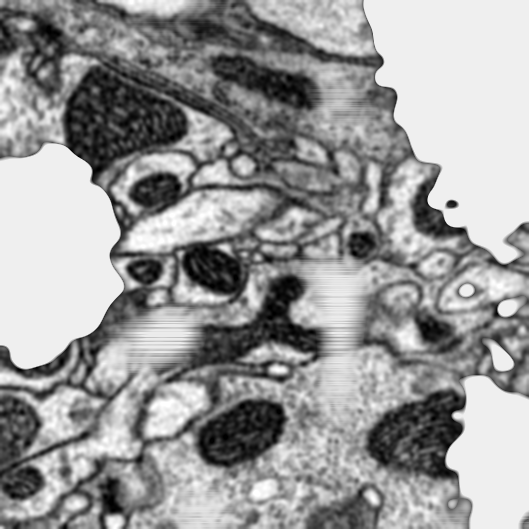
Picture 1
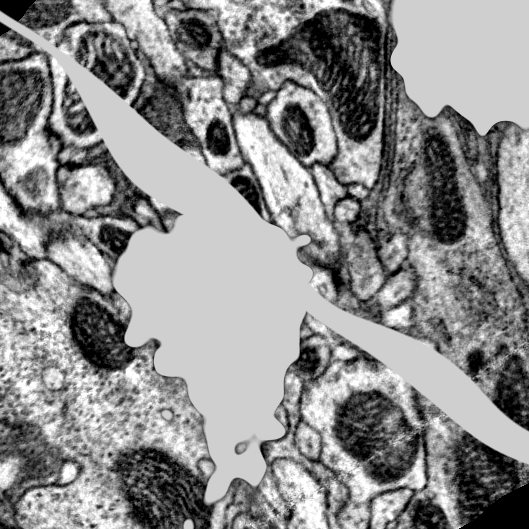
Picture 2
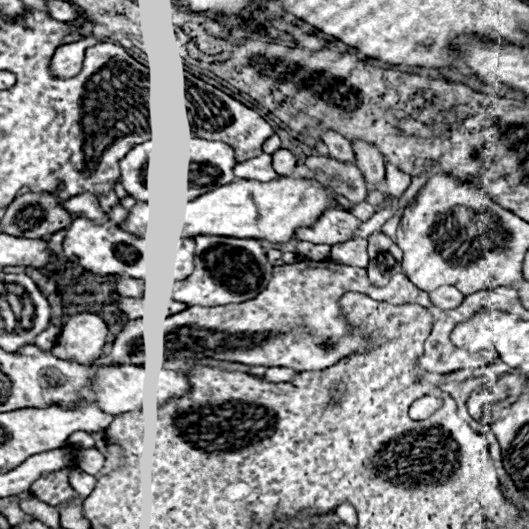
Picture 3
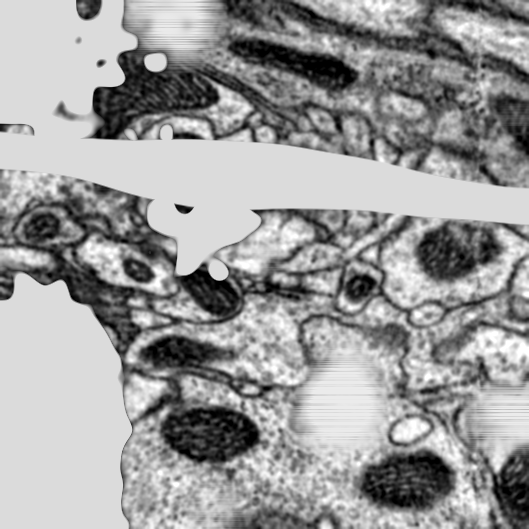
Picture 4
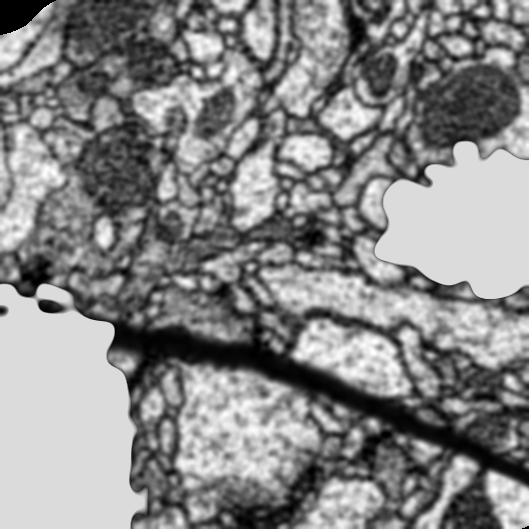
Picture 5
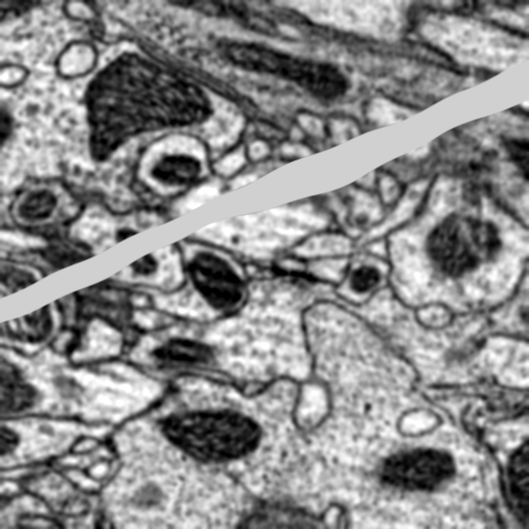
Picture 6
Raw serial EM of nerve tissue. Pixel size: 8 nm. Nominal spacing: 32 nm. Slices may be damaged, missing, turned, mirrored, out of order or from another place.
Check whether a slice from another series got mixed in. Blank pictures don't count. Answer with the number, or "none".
5

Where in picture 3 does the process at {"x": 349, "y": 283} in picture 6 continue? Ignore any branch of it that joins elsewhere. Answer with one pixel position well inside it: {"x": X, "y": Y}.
{"x": 385, "y": 257}

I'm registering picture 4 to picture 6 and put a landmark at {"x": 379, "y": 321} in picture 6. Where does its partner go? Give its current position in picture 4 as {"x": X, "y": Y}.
{"x": 373, "y": 331}

